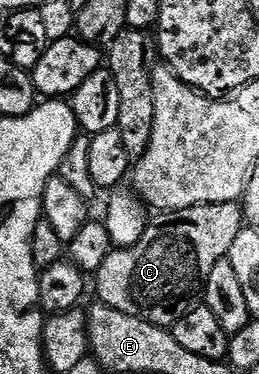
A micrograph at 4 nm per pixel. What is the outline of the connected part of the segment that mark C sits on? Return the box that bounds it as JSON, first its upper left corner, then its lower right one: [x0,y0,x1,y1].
[95,203,243,326]

